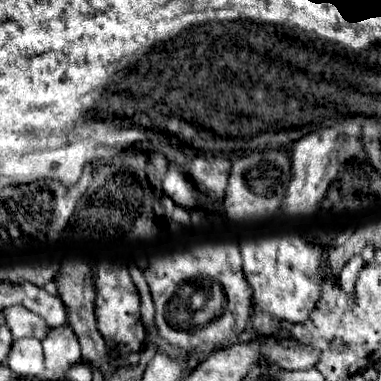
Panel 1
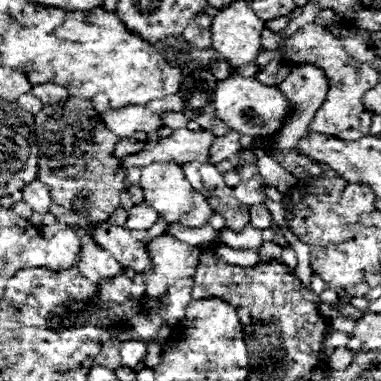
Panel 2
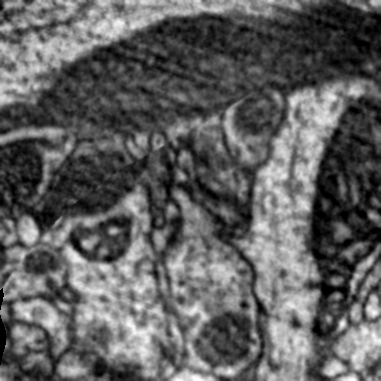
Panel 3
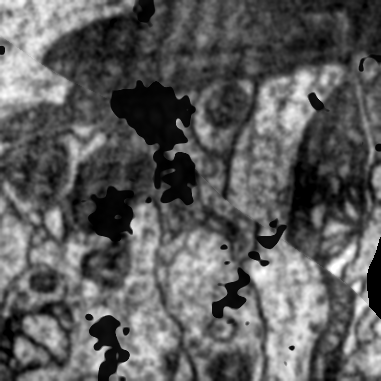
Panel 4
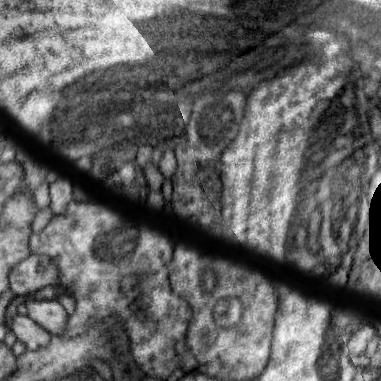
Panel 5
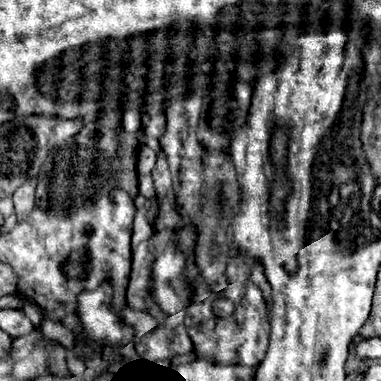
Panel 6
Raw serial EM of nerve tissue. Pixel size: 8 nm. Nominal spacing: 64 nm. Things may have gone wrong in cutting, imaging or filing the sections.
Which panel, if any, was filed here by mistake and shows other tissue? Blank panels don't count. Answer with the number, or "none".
2

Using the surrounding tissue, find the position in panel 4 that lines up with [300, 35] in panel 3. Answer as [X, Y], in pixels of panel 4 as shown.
[296, 15]

